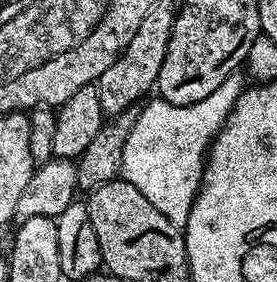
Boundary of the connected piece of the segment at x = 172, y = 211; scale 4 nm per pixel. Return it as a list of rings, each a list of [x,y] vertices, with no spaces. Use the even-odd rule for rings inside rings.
[[[239,72],[230,74],[216,89],[214,101],[207,97],[198,99],[198,103],[175,105],[152,99],[143,106],[144,110],[136,113],[136,122],[126,139],[126,151],[122,151],[120,172],[123,180],[134,183],[134,187],[138,187],[170,223],[181,227],[188,224],[192,204],[204,182],[206,156],[218,132],[218,118],[230,115],[246,88],[246,82],[240,76]],[[215,101],[216,109],[212,106]]]

